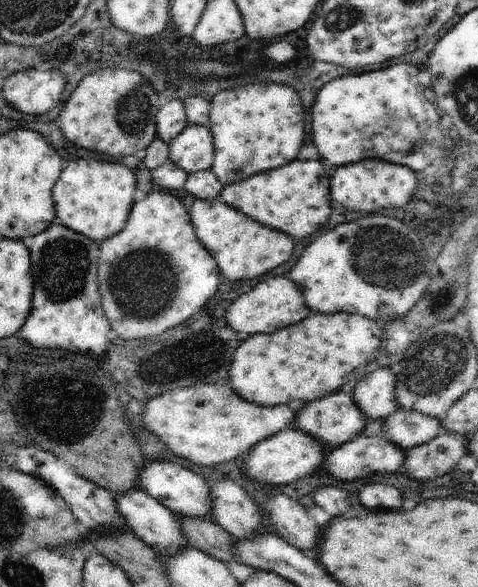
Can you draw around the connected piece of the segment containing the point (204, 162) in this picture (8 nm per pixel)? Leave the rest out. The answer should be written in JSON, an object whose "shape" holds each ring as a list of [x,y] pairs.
{"shape":[[[189,125],[172,143],[169,157],[187,174],[209,170],[213,164],[213,135],[207,126]]]}

